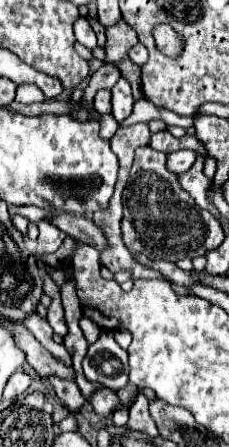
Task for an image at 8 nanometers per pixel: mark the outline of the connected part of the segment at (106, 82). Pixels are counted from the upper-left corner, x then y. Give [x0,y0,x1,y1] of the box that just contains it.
[77,64,121,106]

